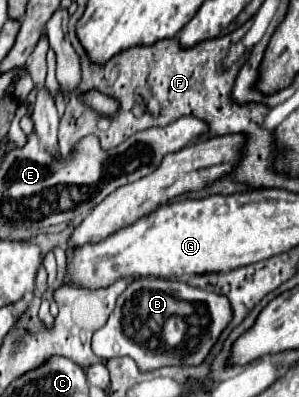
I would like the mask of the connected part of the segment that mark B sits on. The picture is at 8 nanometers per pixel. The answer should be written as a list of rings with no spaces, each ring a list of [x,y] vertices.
[[[136,278],[118,298],[116,308],[110,314],[106,326],[94,332],[92,350],[102,360],[112,356],[130,356],[136,360],[136,364],[140,364],[140,370],[156,370],[160,366],[174,364],[196,366],[208,356],[222,330],[228,326],[228,320],[232,320],[232,308],[226,296],[216,296],[214,292],[190,286],[186,282],[172,282],[162,278]]]

